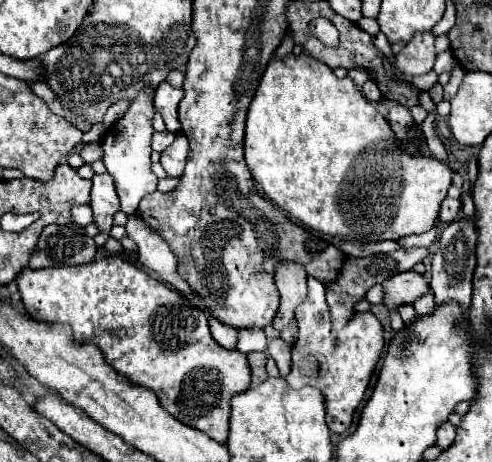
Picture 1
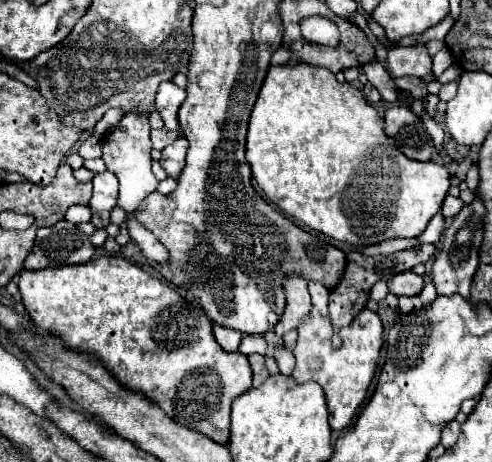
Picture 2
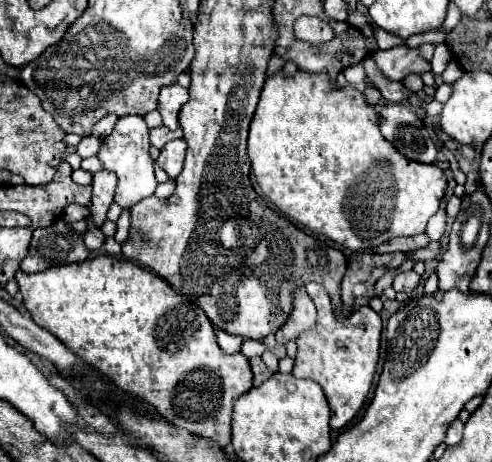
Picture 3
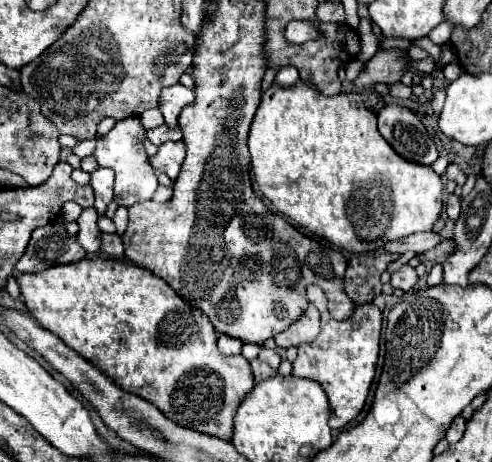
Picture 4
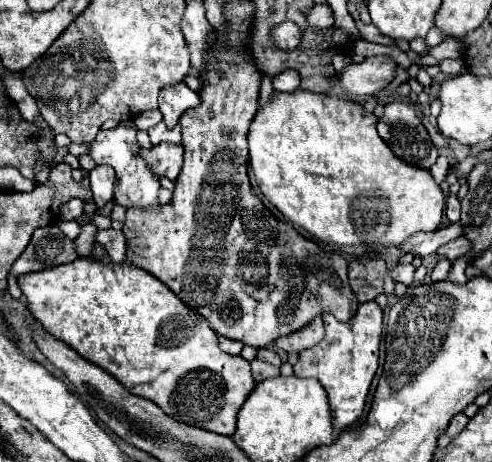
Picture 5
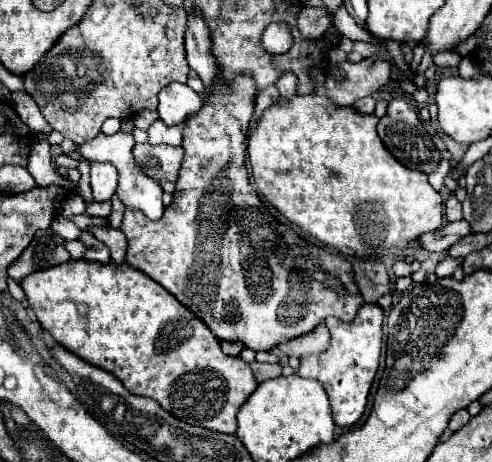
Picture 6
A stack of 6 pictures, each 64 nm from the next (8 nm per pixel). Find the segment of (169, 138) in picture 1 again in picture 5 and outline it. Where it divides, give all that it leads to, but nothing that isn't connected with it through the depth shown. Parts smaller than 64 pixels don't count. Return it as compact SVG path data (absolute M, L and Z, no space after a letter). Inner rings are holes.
M164 122L156 124L154 128L150 128L148 134L150 134L150 140L152 140L154 146L160 144L160 142L174 142L174 144L180 144L180 128L170 128L170 130L168 130Z

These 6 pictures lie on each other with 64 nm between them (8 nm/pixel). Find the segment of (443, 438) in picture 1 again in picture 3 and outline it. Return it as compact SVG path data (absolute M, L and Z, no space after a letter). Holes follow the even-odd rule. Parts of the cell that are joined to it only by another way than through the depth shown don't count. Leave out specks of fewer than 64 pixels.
M456 418L456 420L448 426L448 430L446 430L444 444L446 444L446 446L454 446L454 444L458 444L458 442L462 440L462 428L464 428L462 420L460 420L460 418Z

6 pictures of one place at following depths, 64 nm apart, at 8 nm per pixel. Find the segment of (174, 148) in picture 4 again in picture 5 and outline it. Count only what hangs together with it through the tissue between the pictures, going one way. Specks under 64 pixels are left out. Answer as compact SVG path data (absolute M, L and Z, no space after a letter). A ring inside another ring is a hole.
M162 142L150 150L140 150L140 156L144 158L144 162L152 168L152 172L156 176L166 176L170 180L176 180L180 168L182 168L184 148L182 148L182 144Z

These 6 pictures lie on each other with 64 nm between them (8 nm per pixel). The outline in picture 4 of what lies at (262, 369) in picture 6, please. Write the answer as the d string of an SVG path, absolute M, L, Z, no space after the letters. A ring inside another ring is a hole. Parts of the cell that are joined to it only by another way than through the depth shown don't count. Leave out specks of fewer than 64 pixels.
M258 358L252 360L250 366L252 366L252 372L254 372L254 382L256 382L256 384L262 382L262 380L266 380L266 378L272 378L272 376L276 374L274 368L270 368L268 364L264 364L264 362L258 360Z

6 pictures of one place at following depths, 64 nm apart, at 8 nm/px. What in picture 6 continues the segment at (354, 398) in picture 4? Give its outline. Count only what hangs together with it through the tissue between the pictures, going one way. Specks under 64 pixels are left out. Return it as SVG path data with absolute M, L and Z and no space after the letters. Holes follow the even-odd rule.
M364 304L352 322L342 322L330 316L326 318L326 326L330 330L330 346L320 354L300 358L298 376L314 378L324 386L330 398L334 422L342 428L356 424L366 408L368 392L378 370L382 346L382 320L384 314L378 304Z

